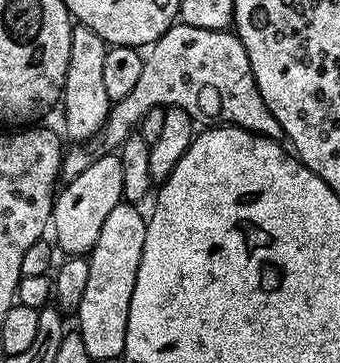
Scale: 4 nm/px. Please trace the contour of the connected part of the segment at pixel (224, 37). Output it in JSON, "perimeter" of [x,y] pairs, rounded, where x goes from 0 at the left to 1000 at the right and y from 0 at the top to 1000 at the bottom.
{"perimeter":[[[515,63],[494,85],[482,85],[482,96],[471,96],[465,113],[438,127],[412,185],[412,218],[403,223],[400,240],[388,240],[385,256],[365,262],[365,273],[326,287],[324,311],[300,344],[297,366],[262,397],[218,394],[185,419],[179,496],[200,501],[224,493],[224,482],[235,482],[235,471],[271,460],[271,449],[306,430],[309,421],[356,413],[359,397],[371,391],[382,369],[415,347],[421,317],[459,295],[538,300],[576,339],[615,339],[621,347],[691,344],[709,355],[726,355],[732,366],[759,366],[768,377],[809,383],[829,377],[829,353],[824,339],[812,339],[812,317],[800,317],[800,306],[788,306],[788,295],[753,240],[729,140],[718,140],[718,118],[700,105],[697,88]]]}

